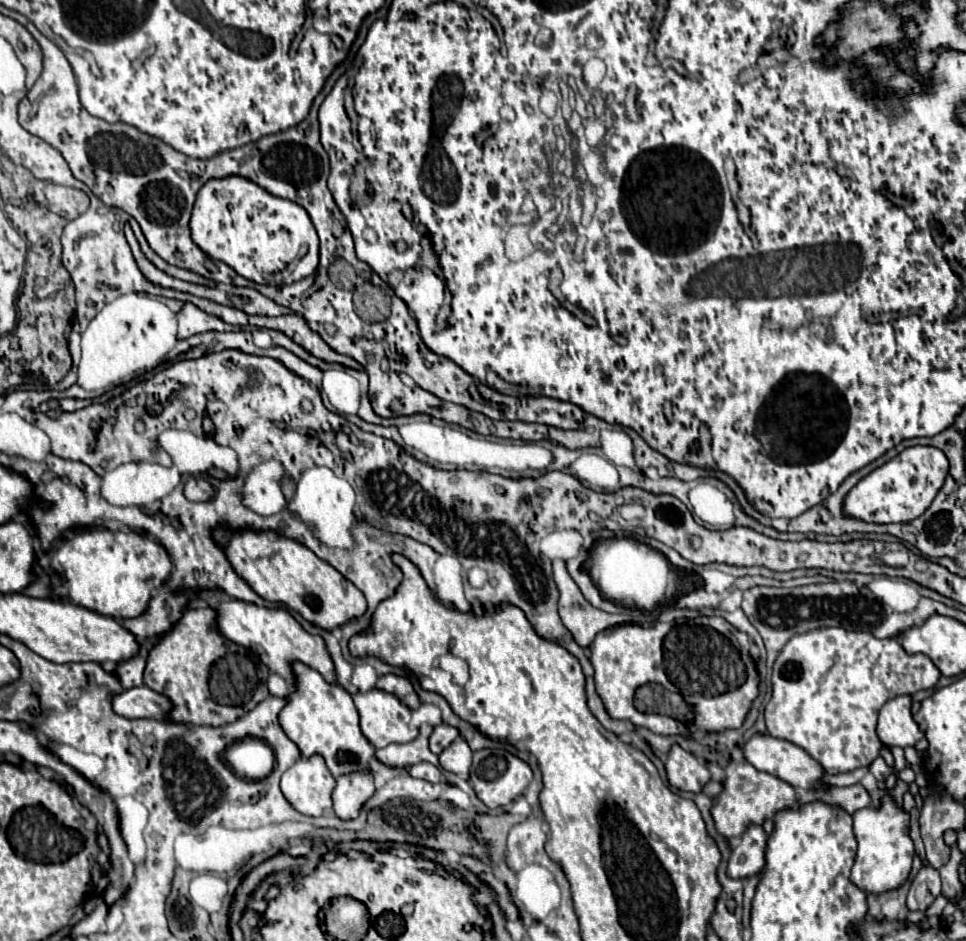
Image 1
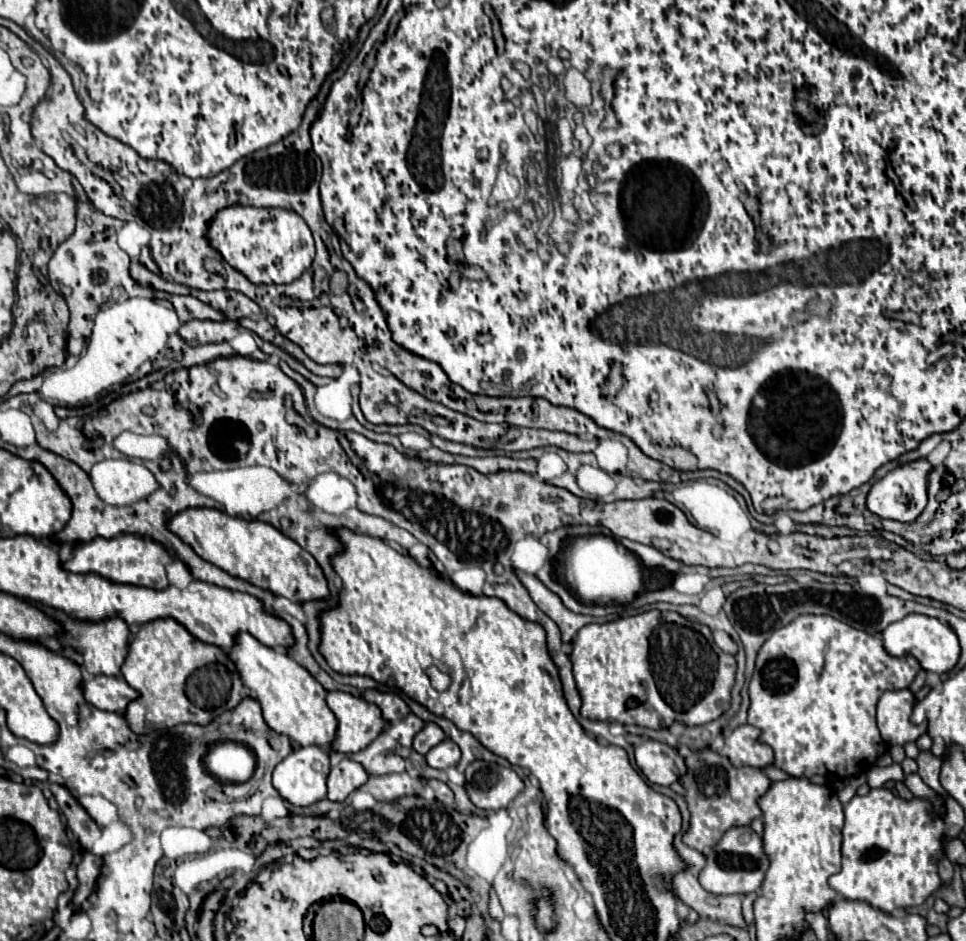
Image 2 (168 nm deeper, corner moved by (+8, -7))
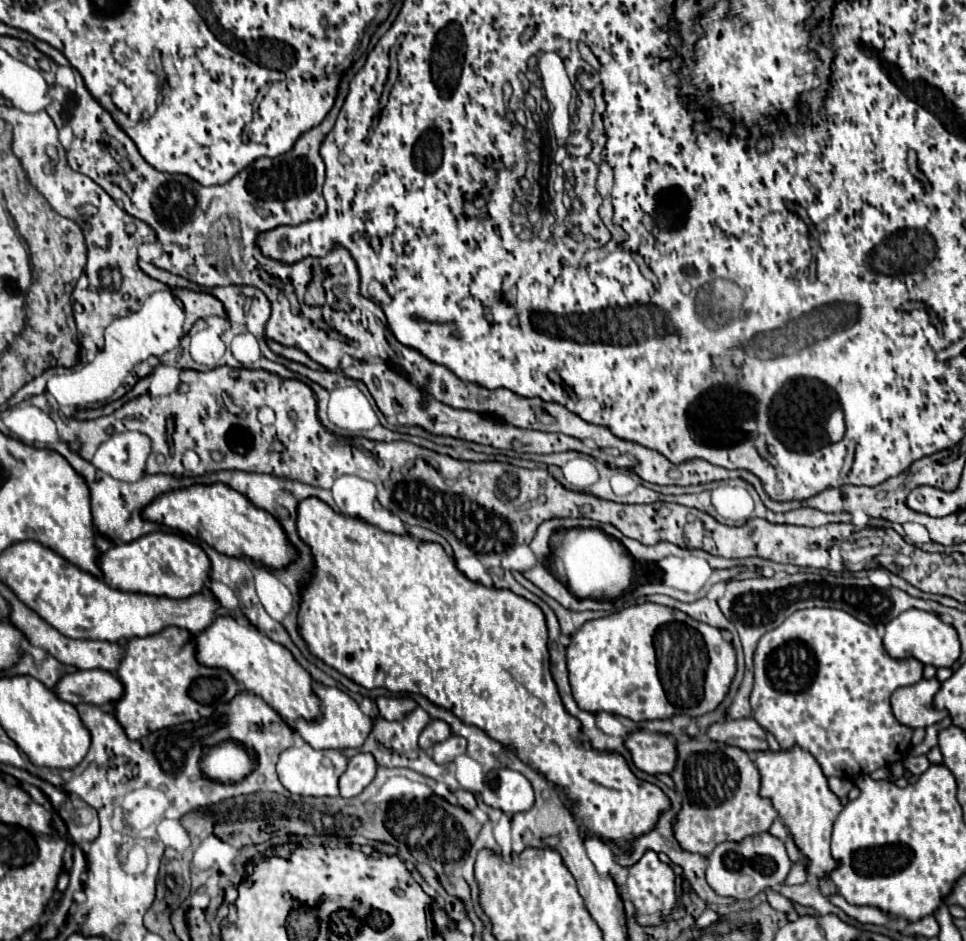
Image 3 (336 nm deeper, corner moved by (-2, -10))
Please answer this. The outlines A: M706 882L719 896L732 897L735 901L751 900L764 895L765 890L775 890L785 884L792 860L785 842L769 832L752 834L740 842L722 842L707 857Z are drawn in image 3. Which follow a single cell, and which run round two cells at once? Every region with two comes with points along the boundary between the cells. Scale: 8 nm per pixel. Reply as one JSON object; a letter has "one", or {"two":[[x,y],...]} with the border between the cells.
{"A":"one"}

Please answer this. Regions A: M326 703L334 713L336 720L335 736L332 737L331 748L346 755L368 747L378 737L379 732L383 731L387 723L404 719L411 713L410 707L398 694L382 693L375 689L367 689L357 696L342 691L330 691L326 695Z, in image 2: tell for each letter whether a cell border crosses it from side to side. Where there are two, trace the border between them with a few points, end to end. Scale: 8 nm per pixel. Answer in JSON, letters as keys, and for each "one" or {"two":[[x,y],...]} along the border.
{"A":{"two":[[361,693],[368,702],[371,702],[379,710],[381,716],[387,722]]}}

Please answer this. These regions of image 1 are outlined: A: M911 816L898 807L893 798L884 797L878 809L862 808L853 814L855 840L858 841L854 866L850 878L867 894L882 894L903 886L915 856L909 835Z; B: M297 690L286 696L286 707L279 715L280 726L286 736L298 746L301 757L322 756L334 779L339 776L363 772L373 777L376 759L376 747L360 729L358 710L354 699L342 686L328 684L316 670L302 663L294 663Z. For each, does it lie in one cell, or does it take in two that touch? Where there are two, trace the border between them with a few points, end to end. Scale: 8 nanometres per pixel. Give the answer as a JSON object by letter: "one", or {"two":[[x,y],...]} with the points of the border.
{"A":"one","B":"one"}

